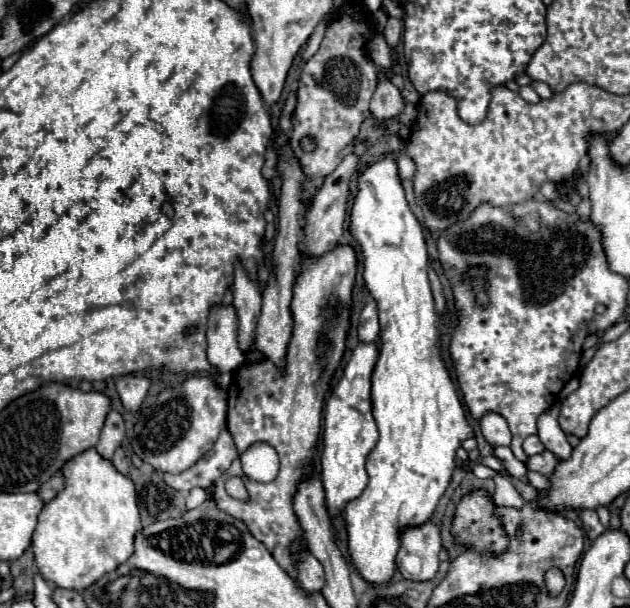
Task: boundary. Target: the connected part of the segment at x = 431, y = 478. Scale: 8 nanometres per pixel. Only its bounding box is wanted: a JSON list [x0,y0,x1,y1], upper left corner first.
[343,158,473,586]

